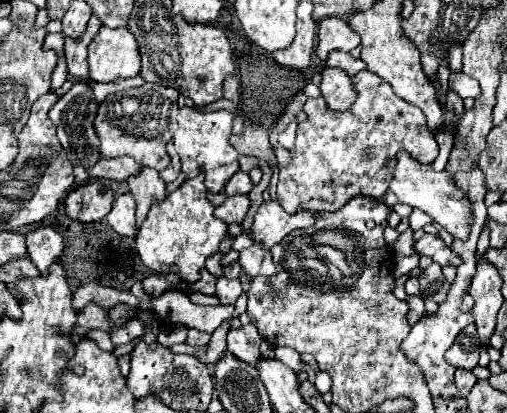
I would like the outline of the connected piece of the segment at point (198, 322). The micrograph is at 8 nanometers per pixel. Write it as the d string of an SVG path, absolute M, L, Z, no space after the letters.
M170 290L162 296L151 297L154 312L162 318L170 316L172 324L184 324L186 328L196 328L212 334L226 318L232 316L234 306L198 306L188 300L186 294Z

